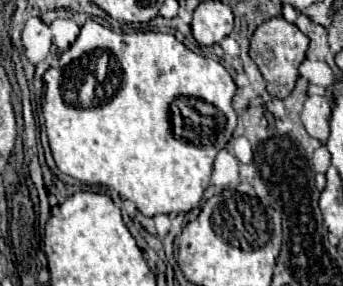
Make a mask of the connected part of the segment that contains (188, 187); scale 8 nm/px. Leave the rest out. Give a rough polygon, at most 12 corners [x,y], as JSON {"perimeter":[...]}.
{"perimeter":[[95,21],[45,71],[57,169],[145,217],[199,205],[227,69]]}

